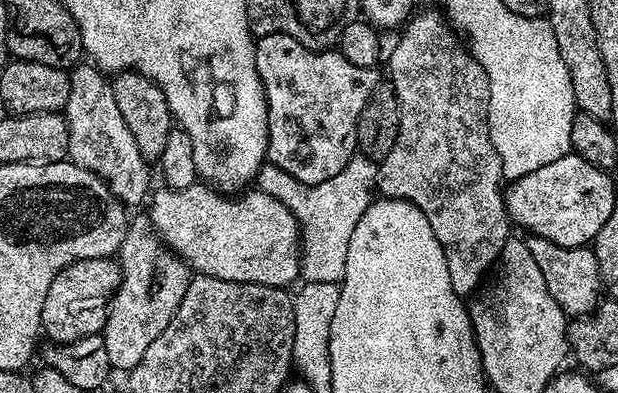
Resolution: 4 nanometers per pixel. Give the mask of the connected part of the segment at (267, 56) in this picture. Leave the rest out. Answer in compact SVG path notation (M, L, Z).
M265 34L255 41L257 74L267 99L267 160L302 184L320 184L341 174L357 155L357 118L361 118L369 94L381 82L379 68L353 66L337 50L323 51L327 50L316 50L297 42L297 38L289 38L289 34Z

